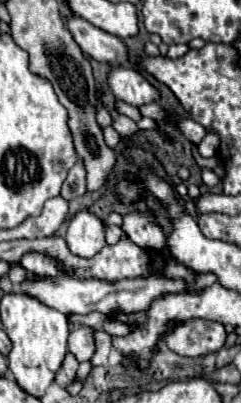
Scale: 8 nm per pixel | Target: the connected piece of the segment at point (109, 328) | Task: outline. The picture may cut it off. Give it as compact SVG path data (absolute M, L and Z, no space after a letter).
M105 320L105 324L103 324L103 330L107 332L107 334L111 334L111 336L125 336L125 334L129 334L131 332L131 326L127 326L127 324L123 324L123 322L117 322L117 320Z

